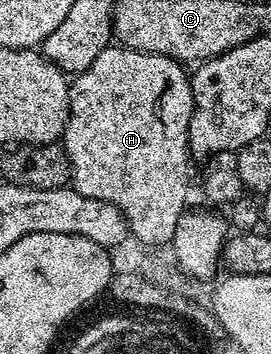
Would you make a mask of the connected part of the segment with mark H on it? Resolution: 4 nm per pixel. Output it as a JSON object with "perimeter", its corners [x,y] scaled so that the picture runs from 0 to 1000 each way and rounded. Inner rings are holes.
{"perimeter":[[[446,127],[384,136],[328,195],[269,215],[258,234],[258,328],[221,410],[244,424],[258,458],[273,537],[443,588],[476,661],[498,664],[517,684],[554,698],[583,698],[594,686],[627,692],[649,630],[694,585],[686,548],[701,540],[701,345],[712,316],[716,266],[694,201],[661,169]]]}

